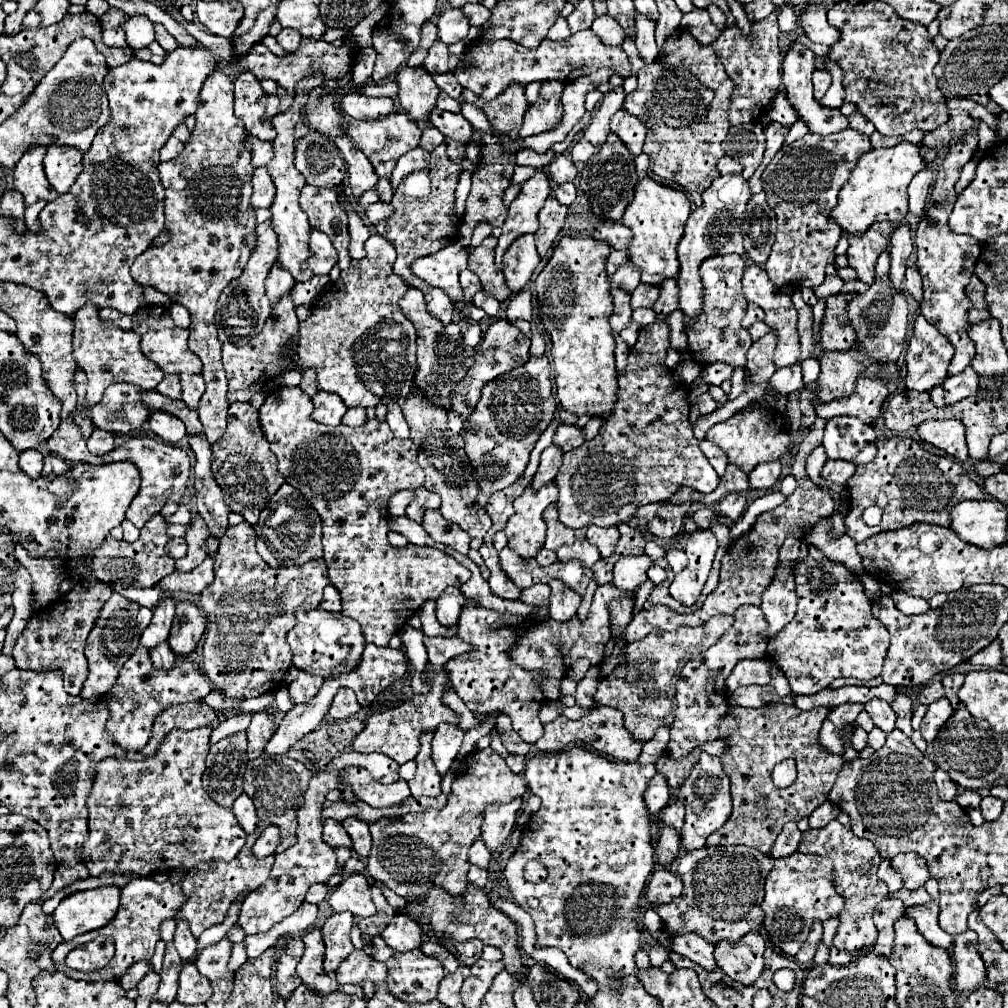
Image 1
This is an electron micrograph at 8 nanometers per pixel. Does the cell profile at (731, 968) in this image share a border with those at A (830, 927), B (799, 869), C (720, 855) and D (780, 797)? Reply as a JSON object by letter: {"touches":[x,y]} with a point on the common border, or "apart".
{"A":"apart","B":{"touches":[765,937]},"C":{"touches":[738,939]},"D":"apart"}

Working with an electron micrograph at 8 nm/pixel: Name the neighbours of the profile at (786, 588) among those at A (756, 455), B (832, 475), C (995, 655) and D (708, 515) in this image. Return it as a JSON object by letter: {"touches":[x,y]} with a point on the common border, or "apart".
{"A":"apart","B":"apart","C":"apart","D":"apart"}

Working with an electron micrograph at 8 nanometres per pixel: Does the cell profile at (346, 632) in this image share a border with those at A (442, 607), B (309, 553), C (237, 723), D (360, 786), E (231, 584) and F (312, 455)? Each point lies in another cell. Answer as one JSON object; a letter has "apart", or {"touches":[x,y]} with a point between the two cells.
{"A":"apart","B":"apart","C":"apart","D":"apart","E":{"touches":[293,626]},"F":{"touches":[357,623]}}

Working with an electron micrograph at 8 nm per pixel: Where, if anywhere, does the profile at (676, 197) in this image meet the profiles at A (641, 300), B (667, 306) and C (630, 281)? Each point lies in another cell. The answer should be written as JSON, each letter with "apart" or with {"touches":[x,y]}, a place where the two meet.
{"A":{"touches":[650,283]},"B":{"touches":[665,278]},"C":{"touches":[637,269]}}

